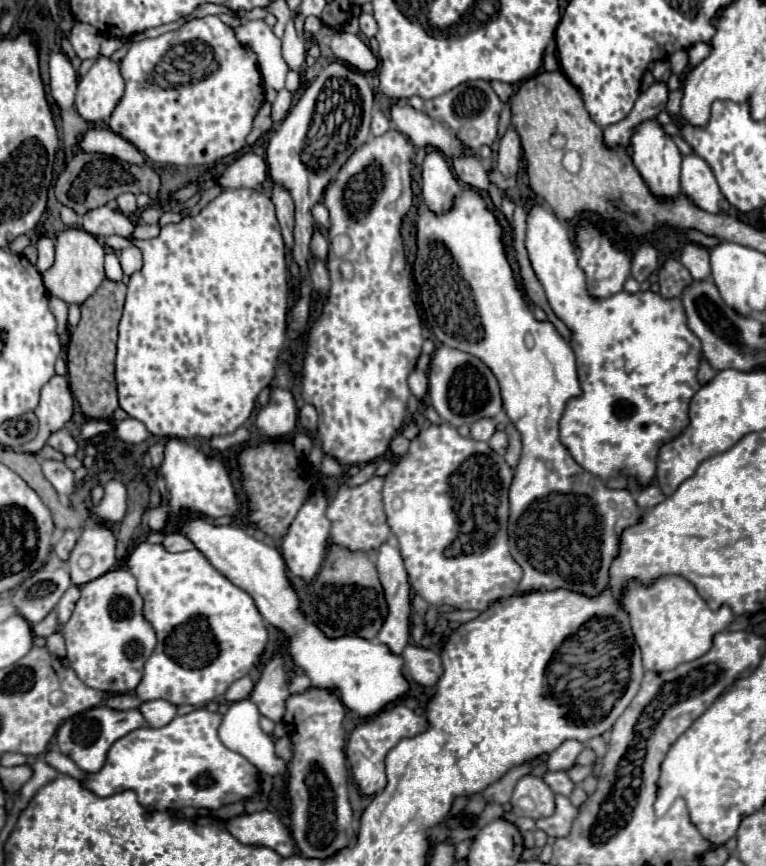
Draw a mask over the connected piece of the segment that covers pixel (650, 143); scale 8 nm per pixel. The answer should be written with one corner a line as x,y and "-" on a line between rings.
656,118
644,120
642,124
638,124
632,130
630,146
632,146
634,166
642,174
642,178
648,184
648,188
652,190
652,194
662,196
662,198
678,196
680,194
680,160
682,160
682,154
680,154
678,146
674,144
674,140
664,132
662,124

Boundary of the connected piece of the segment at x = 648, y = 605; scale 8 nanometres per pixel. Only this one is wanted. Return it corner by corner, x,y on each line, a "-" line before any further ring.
660,576
652,584
642,584
628,580
620,590
620,606
630,616
630,626
634,638
642,650
644,670
674,670
676,666
696,660
708,652
712,636
726,630
732,622
732,612
728,606
710,610
706,602
682,576

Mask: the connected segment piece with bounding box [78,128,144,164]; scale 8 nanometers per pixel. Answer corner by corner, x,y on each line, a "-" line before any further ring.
90,128
88,132
84,132
78,142
78,148
90,154
98,152
98,154
114,156
130,164
144,164
144,156
136,150
136,146
132,146
128,140
106,128

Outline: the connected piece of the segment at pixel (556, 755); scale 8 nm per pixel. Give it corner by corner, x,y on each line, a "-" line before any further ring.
566,740
562,742
554,752
550,752
546,764
548,764
548,770
568,770
574,766
574,760
576,756
582,752
584,744
578,742
578,740

